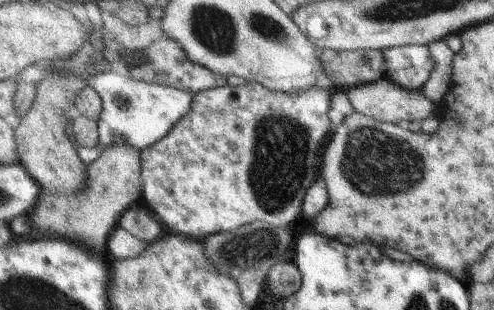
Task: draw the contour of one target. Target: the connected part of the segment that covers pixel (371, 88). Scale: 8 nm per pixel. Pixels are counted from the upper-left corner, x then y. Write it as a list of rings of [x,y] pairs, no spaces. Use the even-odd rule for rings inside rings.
[[[386,77],[345,90],[356,112],[372,116],[377,120],[384,120],[393,124],[398,124],[399,121],[423,121],[424,118],[434,113],[434,103],[425,98],[421,91],[407,90],[397,86]]]

